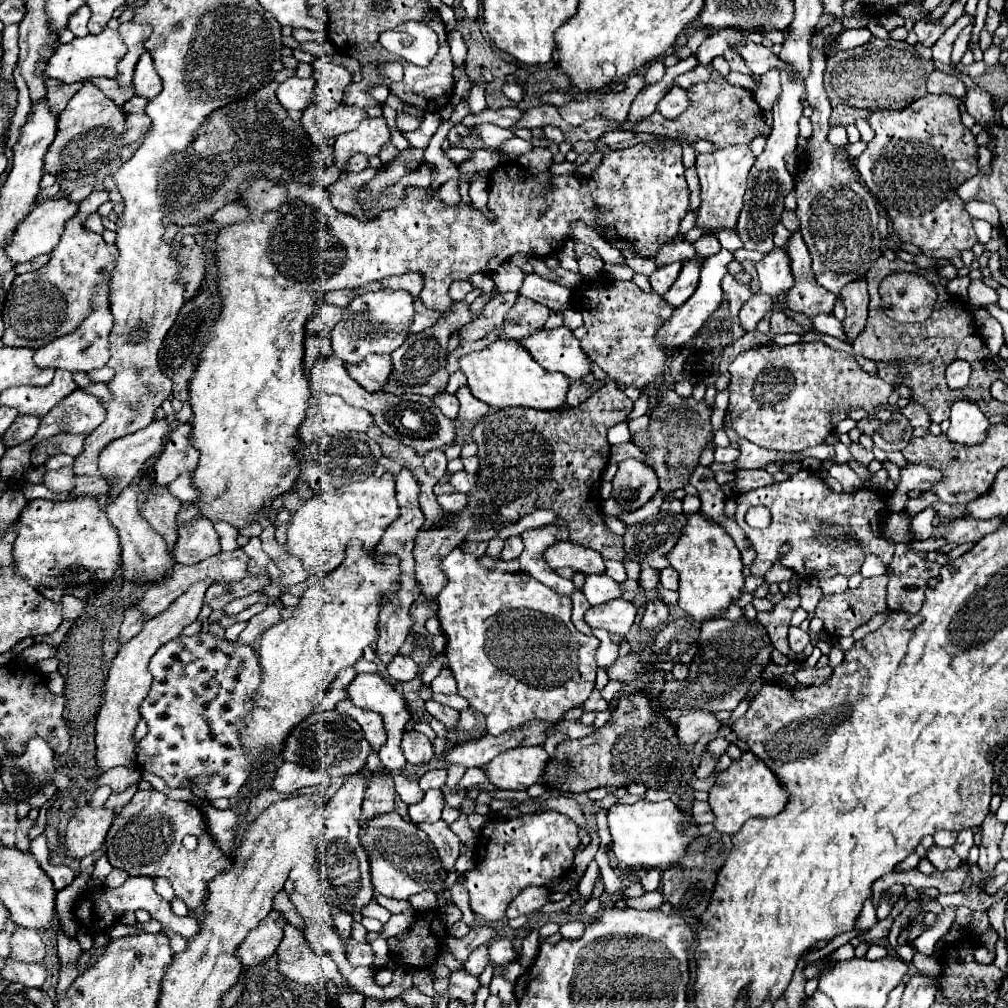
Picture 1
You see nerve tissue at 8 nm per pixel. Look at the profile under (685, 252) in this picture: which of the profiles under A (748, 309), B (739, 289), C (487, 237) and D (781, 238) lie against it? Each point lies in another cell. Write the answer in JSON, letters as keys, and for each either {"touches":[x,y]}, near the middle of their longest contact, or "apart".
{"A":"apart","B":"apart","C":{"touches":[663,246]},"D":"apart"}

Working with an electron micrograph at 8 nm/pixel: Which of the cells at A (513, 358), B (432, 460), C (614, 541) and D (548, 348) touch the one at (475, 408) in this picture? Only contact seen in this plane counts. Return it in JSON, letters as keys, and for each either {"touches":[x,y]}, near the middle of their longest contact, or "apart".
{"A":{"touches":[476,397]},"B":"apart","C":{"touches":[483,417]},"D":"apart"}

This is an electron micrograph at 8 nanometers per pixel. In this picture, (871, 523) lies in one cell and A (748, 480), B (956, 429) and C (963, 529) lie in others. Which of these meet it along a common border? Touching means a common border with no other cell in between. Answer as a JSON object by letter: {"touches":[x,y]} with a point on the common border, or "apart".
{"A":{"touches":[762,486]},"B":"apart","C":"apart"}

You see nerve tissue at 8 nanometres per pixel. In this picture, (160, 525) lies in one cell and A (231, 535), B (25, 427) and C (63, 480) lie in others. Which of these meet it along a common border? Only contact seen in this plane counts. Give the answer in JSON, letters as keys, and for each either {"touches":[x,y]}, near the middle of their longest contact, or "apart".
{"A":"apart","B":"apart","C":"apart"}

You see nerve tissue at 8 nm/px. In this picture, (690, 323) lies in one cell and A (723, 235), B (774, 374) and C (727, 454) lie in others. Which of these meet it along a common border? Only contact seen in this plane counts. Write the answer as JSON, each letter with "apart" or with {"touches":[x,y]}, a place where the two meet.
{"A":{"touches":[727,249]},"B":"apart","C":"apart"}

